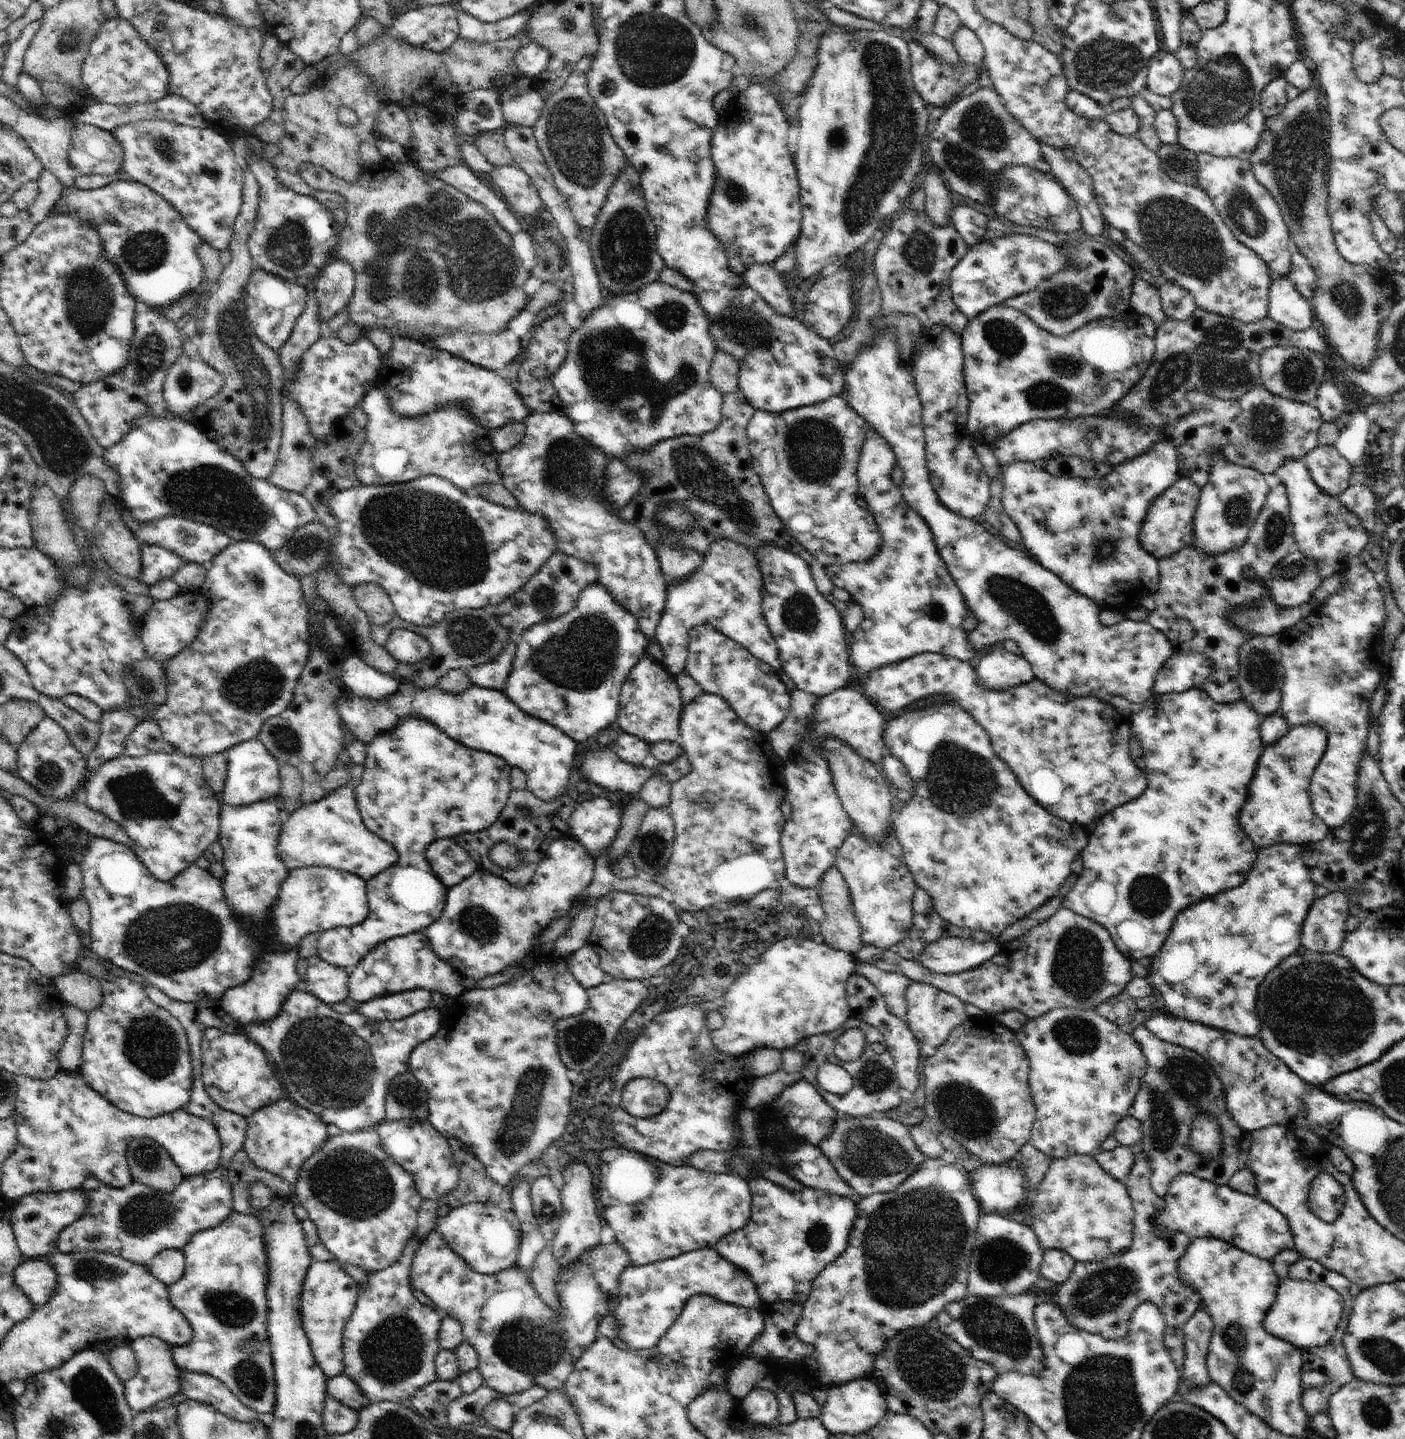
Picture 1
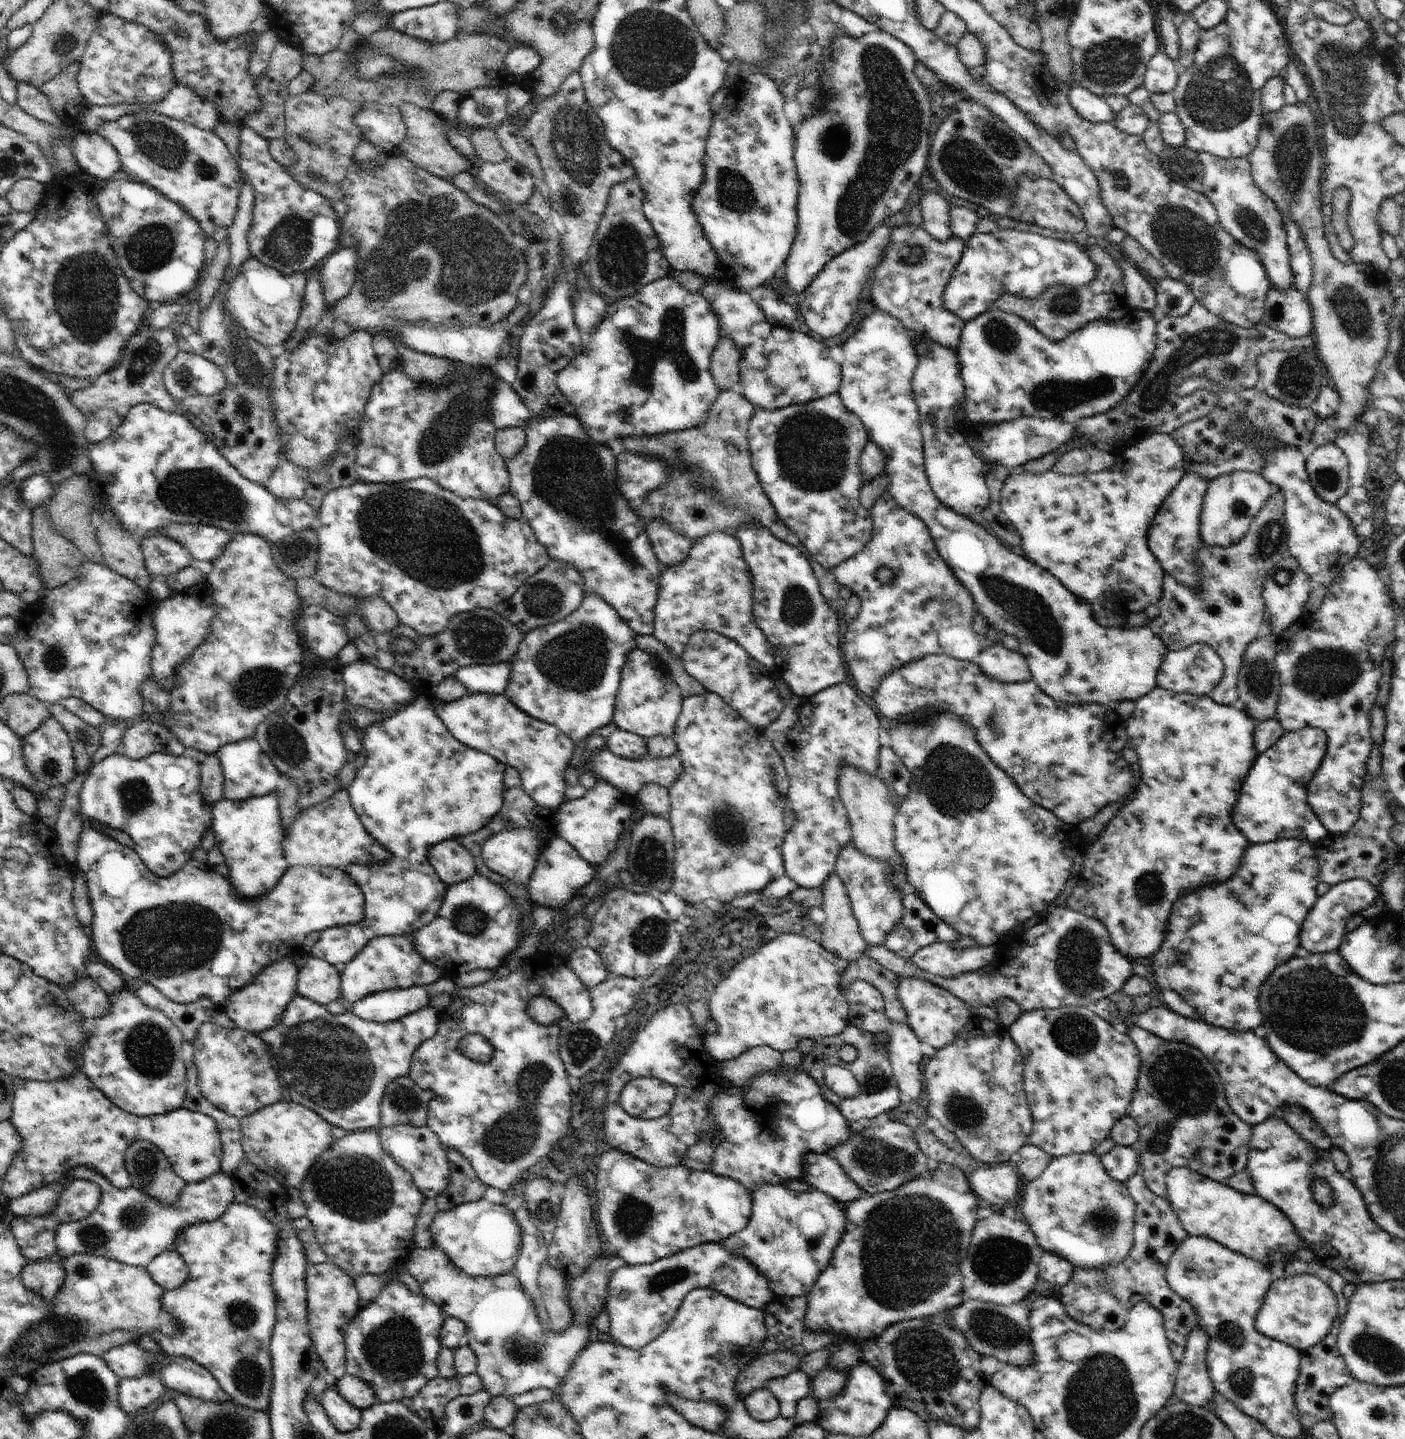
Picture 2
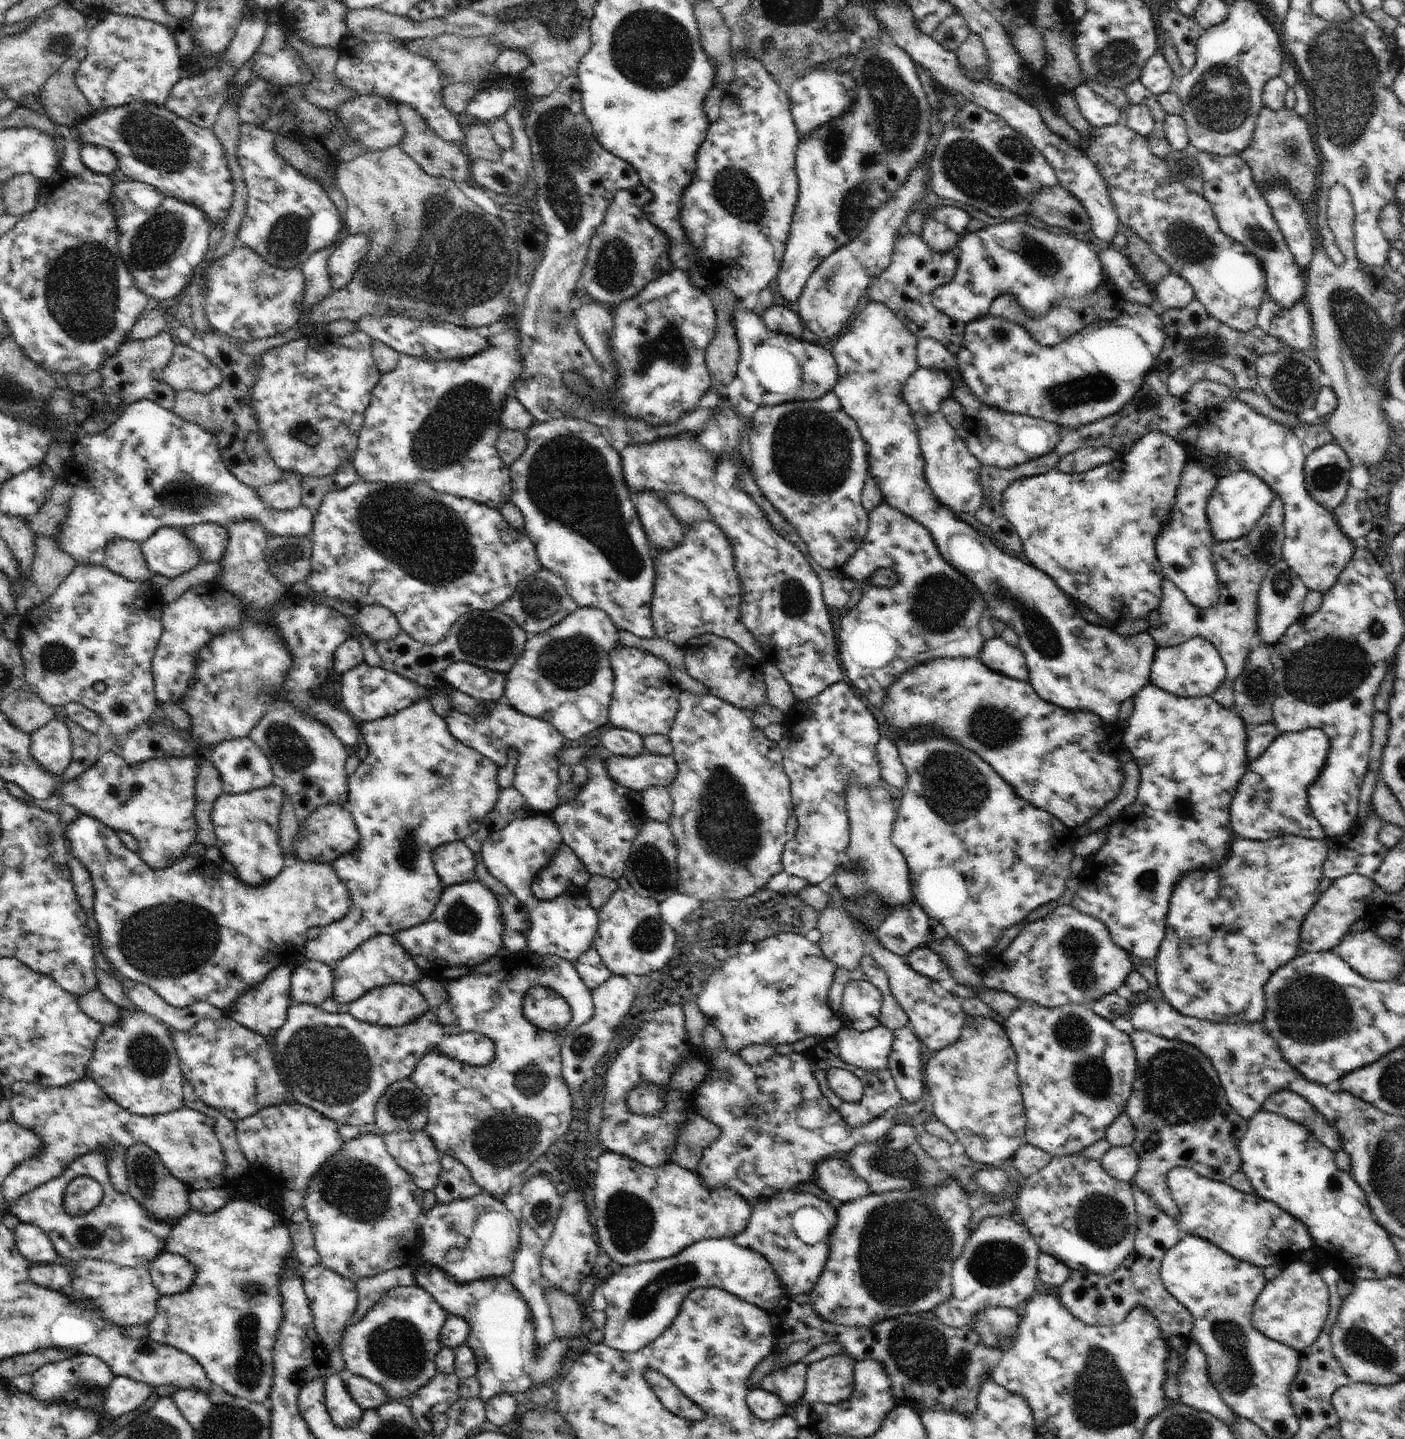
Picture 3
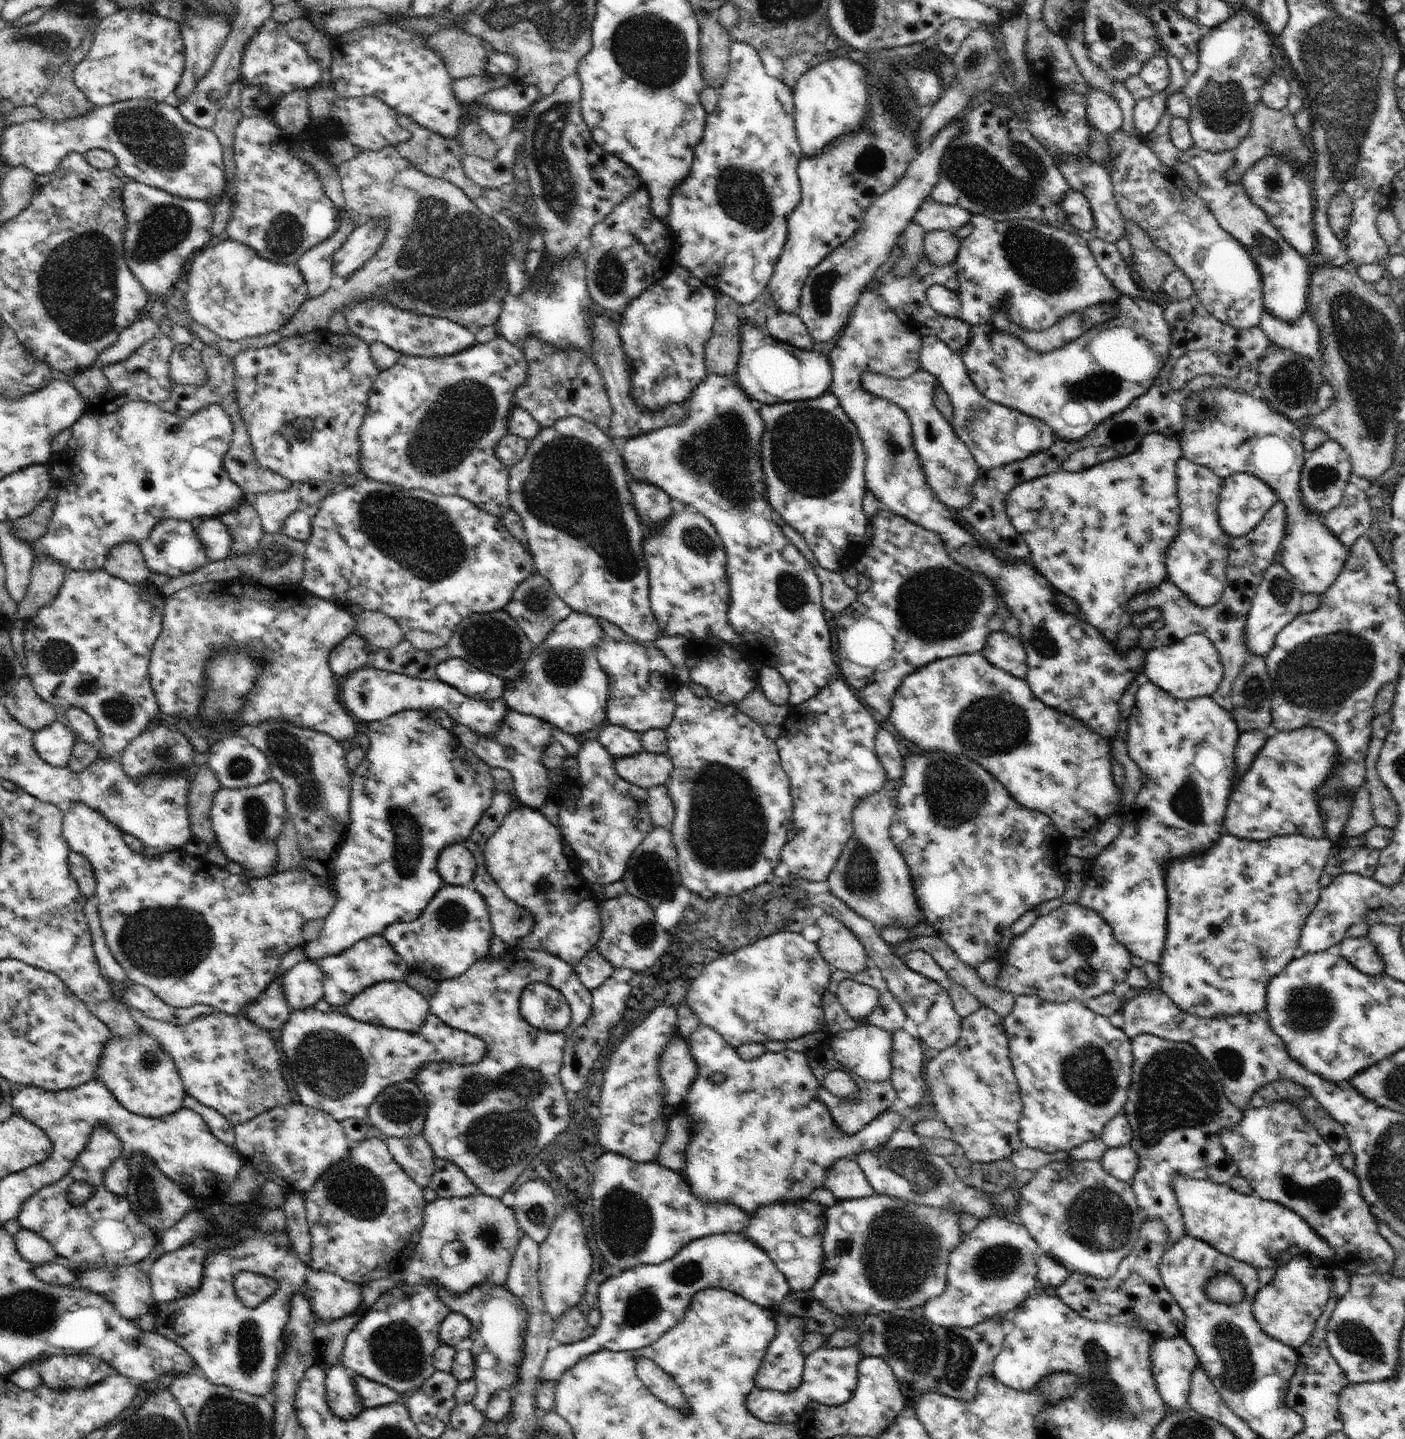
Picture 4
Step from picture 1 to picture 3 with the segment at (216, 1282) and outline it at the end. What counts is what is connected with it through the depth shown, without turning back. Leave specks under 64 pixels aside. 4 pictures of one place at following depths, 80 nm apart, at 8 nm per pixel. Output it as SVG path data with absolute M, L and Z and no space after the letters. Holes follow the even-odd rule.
M245 1198L232 1199L224 1205L224 1208L209 1215L190 1211L172 1227L165 1248L169 1252L176 1252L180 1257L187 1258L194 1265L195 1275L193 1283L184 1292L168 1296L162 1295L157 1299L157 1313L148 1326L149 1339L189 1354L194 1360L198 1361L198 1364L206 1371L208 1378L218 1390L226 1391L235 1397L246 1399L253 1403L263 1404L264 1400L269 1397L274 1380L273 1346L279 1335L277 1332L283 1319L283 1300L279 1289L279 1272L283 1271L284 1263L290 1263L293 1249L289 1228L284 1223L280 1213L269 1211L255 1202L247 1201ZM248 1285L254 1287L254 1293L246 1293L249 1288Z

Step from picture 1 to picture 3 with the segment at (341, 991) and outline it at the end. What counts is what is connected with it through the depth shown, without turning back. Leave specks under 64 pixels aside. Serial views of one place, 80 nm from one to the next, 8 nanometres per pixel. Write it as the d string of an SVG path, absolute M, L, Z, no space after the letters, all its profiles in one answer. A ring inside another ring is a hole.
M302 959L296 963L291 978L292 1003L319 1006L333 996L334 973L332 967L320 961Z

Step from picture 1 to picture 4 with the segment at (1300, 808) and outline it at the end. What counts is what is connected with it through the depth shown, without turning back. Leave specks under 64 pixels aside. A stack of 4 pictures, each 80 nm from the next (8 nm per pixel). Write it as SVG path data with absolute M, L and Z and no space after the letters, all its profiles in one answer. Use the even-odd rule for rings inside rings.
M1303 727L1290 732L1273 731L1264 748L1256 754L1250 769L1236 781L1228 800L1222 835L1230 834L1252 841L1266 841L1268 838L1288 835L1301 835L1316 840L1324 838L1324 818L1316 802L1316 792L1322 788L1322 784L1326 784L1326 780L1330 780L1336 764L1340 764L1336 740L1332 740L1322 728Z

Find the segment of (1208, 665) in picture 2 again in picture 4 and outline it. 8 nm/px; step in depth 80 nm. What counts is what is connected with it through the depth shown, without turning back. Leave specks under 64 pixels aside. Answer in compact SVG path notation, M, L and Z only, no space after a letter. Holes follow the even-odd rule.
M1198 633L1171 646L1160 645L1147 652L1143 674L1172 698L1183 700L1212 697L1224 678L1220 654L1204 634Z

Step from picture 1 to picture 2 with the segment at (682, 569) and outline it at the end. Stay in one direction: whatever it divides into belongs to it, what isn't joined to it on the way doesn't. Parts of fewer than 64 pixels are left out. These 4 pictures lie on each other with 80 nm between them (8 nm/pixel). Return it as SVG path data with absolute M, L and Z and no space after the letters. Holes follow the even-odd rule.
M660 518L650 520L645 529L662 569L682 564L688 558L693 542L688 536L680 534L680 530L674 532L664 522L664 518L662 520Z

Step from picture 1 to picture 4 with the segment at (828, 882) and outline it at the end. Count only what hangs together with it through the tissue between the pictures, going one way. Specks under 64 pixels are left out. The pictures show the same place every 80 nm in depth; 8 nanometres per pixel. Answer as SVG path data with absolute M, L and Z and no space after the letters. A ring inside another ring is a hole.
M826 913L815 924L821 930L817 947L833 970L843 970L850 974L860 974L866 970L869 965L868 954L847 926Z

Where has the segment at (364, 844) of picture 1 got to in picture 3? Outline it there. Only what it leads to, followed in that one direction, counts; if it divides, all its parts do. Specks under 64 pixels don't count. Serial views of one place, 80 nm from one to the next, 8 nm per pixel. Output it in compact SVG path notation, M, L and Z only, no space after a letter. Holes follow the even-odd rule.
M344 803L318 807L303 822L305 825L299 826L298 834L295 836L293 844L295 858L292 858L291 861L308 861L331 865L337 858L359 848L361 838L354 817Z

